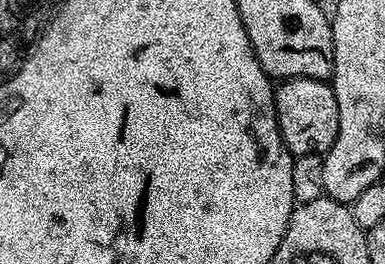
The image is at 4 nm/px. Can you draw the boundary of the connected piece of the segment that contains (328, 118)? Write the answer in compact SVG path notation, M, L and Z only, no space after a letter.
M286 78L275 87L276 115L284 146L293 154L323 156L338 136L338 100L331 85L318 78Z

